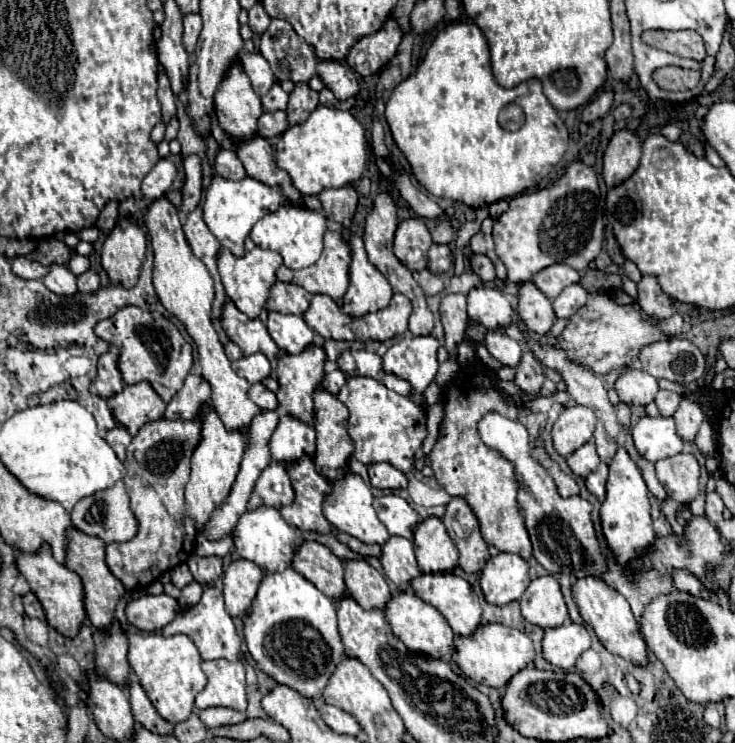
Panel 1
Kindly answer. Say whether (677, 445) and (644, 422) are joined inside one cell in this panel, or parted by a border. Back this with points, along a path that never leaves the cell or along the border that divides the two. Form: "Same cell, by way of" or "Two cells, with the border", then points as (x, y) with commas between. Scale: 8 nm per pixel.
Same cell, by way of (661, 436)

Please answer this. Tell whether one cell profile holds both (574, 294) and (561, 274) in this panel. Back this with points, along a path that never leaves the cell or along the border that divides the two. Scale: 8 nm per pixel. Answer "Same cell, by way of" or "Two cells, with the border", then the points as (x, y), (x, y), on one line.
Two cells, with the border (552, 300), (555, 300), (561, 294), (561, 291), (565, 289), (565, 287), (569, 287), (569, 285), (574, 285), (575, 283), (579, 283)

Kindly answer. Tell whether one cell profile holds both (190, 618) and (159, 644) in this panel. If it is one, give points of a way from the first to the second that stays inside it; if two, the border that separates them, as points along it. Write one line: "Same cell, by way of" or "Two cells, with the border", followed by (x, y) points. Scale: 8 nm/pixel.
Two cells, with the border (161, 631), (167, 637), (178, 634), (187, 635), (197, 646), (203, 661)

